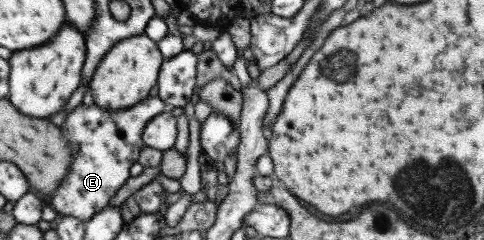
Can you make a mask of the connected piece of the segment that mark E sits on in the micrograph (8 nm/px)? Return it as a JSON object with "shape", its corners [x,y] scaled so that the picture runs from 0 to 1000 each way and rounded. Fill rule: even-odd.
{"shape":[[[326,400],[302,408],[242,475],[200,433],[178,438],[174,425],[145,467],[124,533],[149,617],[153,671],[145,721],[103,825],[103,858],[122,904],[153,900],[186,921],[202,883],[225,863],[246,788],[271,742],[271,692],[285,675],[302,608],[293,567],[304,517],[349,450]]]}

